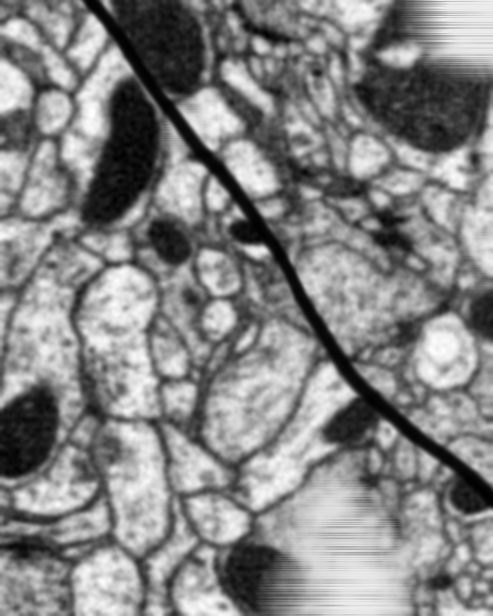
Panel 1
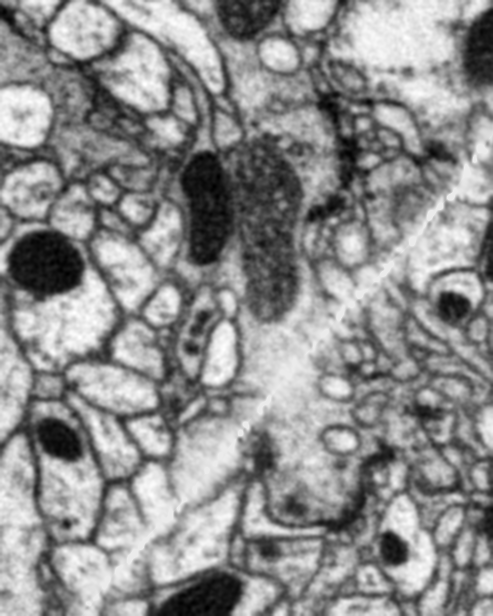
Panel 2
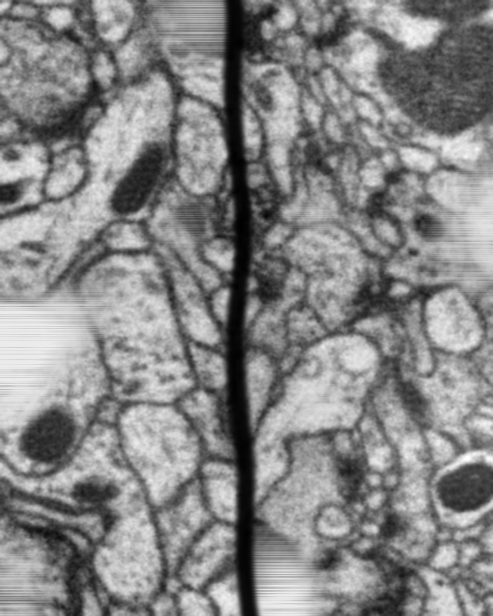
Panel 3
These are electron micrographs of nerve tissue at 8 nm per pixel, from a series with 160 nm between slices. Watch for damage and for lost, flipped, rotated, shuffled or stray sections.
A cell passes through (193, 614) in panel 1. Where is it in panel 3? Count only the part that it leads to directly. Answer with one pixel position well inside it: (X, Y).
(217, 543)

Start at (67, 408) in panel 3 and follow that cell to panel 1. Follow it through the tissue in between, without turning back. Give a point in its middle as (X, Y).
(41, 397)

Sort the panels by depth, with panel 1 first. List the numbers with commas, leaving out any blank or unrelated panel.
1, 3, 2

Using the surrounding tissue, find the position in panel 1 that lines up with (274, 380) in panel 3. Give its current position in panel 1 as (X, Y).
(291, 386)

